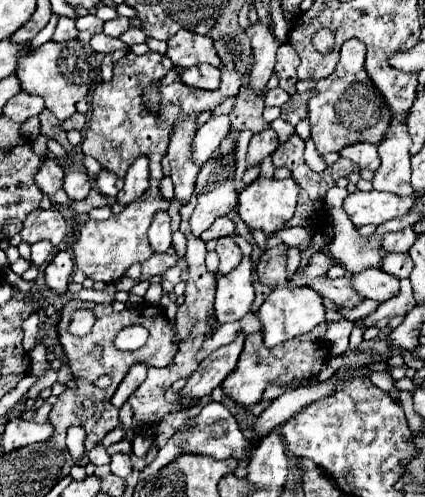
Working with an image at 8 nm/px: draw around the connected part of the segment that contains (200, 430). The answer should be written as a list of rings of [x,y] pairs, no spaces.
[[[210,402],[206,404],[200,414],[192,420],[188,420],[180,430],[192,426],[190,434],[188,434],[188,440],[186,444],[182,446],[182,452],[190,452],[190,454],[206,454],[206,456],[212,456],[216,460],[226,460],[226,458],[236,458],[236,460],[246,460],[250,458],[254,446],[250,444],[248,438],[244,438],[244,434],[240,432],[238,428],[238,422],[236,418],[220,404],[220,402]]]

